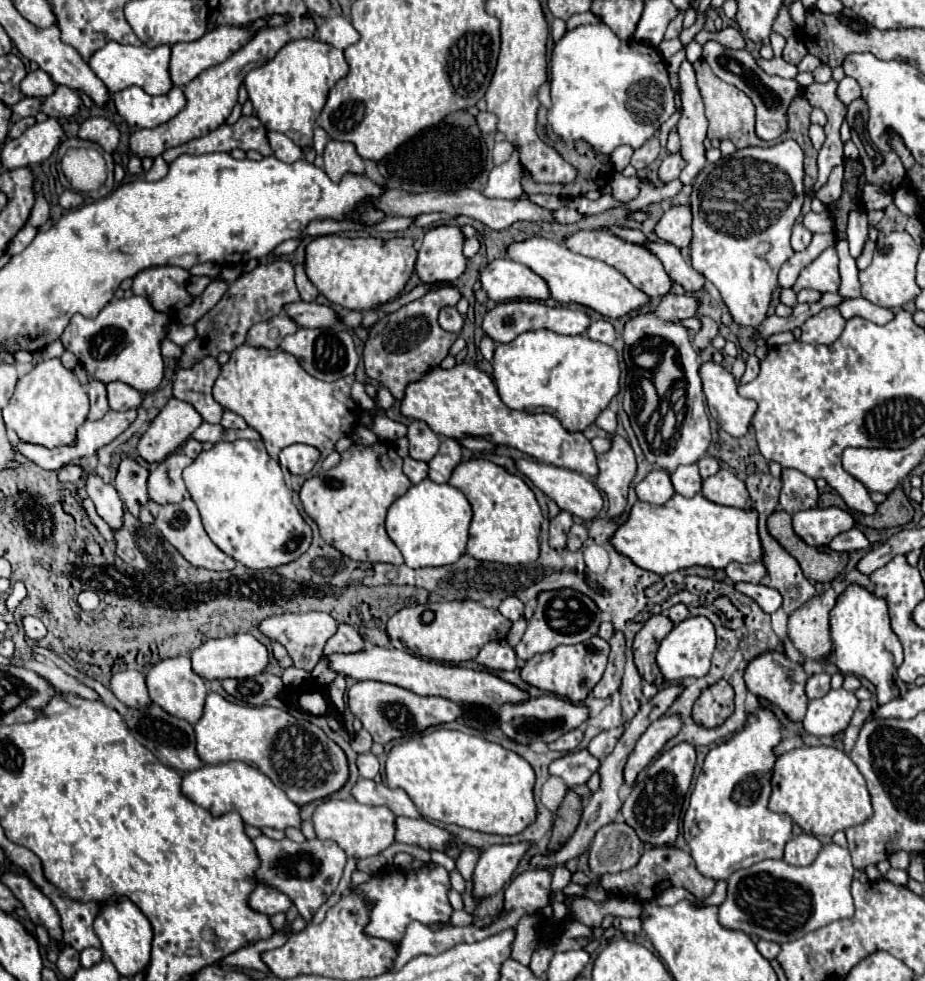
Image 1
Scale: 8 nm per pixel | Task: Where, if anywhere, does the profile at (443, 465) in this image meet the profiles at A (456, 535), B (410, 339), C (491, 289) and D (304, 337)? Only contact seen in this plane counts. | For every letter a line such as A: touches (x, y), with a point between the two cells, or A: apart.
A: touches (436, 482)
B: apart
C: apart
D: apart

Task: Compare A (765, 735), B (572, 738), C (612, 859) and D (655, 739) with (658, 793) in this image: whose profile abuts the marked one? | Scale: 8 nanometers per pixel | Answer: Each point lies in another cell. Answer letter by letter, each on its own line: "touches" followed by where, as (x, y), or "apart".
A: touches (680, 822)
B: apart
C: touches (635, 831)
D: touches (654, 758)

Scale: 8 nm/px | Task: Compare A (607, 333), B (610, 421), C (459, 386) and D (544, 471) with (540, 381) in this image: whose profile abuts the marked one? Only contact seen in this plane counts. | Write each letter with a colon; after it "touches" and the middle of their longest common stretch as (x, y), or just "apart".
A: touches (598, 340)
B: touches (600, 412)
C: touches (532, 411)
D: apart

